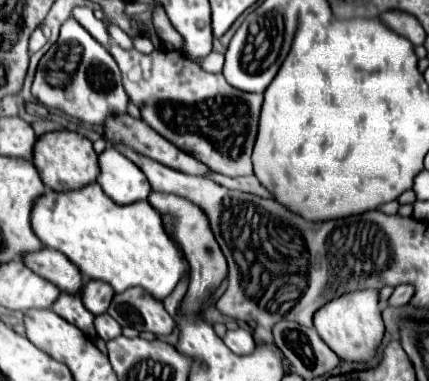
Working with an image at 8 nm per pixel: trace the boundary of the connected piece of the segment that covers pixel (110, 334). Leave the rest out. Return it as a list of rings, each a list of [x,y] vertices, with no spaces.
[[[108,313],[96,317],[96,331],[98,331],[98,335],[100,335],[104,341],[110,341],[110,339],[114,339],[114,337],[118,337],[118,335],[122,333],[118,321],[114,321]]]

